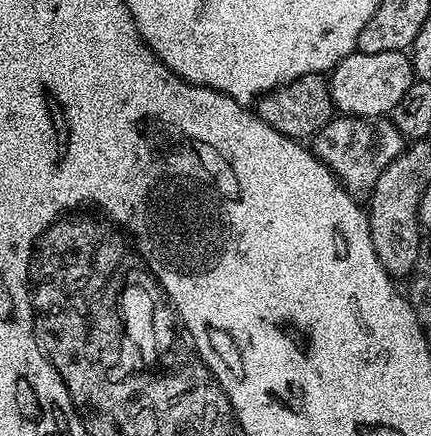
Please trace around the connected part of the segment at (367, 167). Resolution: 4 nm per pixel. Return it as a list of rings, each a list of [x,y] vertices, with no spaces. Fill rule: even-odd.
[[[336,115],[326,127],[318,130],[310,148],[316,154],[316,158],[338,178],[341,187],[348,194],[357,199],[364,199],[371,194],[378,179],[386,171],[386,167],[390,167],[390,163],[394,163],[394,159],[398,159],[398,155],[404,152],[406,139],[400,134],[398,127],[392,125],[391,120]]]

